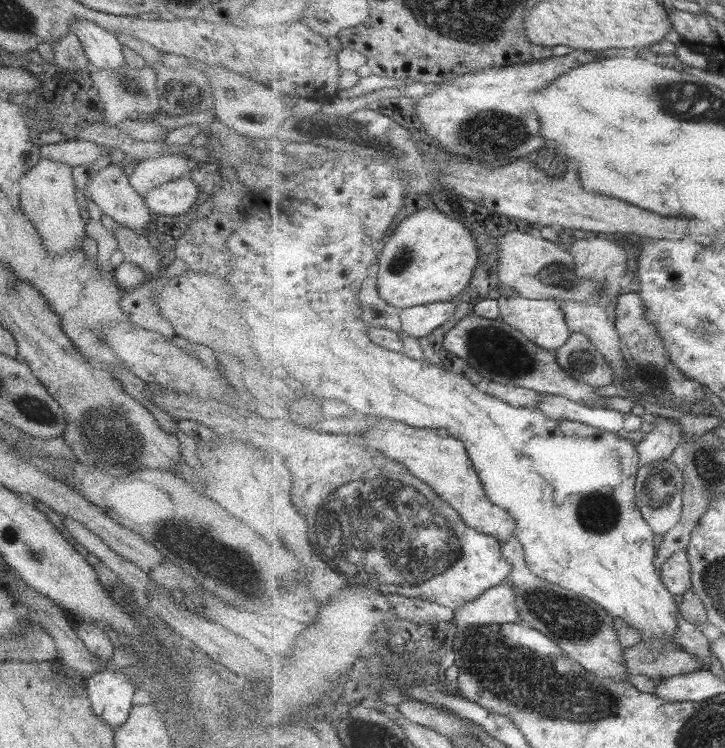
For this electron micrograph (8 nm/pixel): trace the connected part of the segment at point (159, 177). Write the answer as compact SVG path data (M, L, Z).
M178 154L162 155L158 158L143 158L135 166L129 177L129 183L140 196L145 196L149 190L165 182L189 176L192 170L202 164L190 157L184 158Z

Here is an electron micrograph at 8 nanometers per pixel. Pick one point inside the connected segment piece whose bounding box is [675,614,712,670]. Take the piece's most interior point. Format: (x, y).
(689, 635)

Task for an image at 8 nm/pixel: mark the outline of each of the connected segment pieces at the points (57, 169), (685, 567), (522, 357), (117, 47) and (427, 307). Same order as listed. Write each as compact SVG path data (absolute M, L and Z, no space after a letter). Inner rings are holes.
M41 158L36 166L23 174L19 182L22 186L22 212L36 228L46 252L63 255L82 250L86 222L80 216L81 207L76 201L72 167L60 161Z
M687 549L673 554L662 569L666 586L679 598L693 586L693 564Z
M476 313L470 314L447 334L446 340L442 342L446 344L450 352L456 352L460 358L468 360L474 368L478 368L480 374L492 378L498 384L530 388L542 393L543 396L560 394L580 403L603 402L607 399L596 394L595 386L583 383L566 372L566 369L558 362L555 352L538 346L521 330L501 319L488 319Z
M72 20L69 22L68 32L74 33L80 39L92 68L117 71L126 64L123 46L116 35L99 24Z
M454 301L413 306L404 309L403 327L409 335L420 339L448 324L456 314L458 304Z

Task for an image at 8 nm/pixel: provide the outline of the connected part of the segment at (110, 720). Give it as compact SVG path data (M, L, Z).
M106 668L92 673L86 682L92 712L98 714L104 724L118 727L125 724L133 707L132 697L136 688L123 671Z

